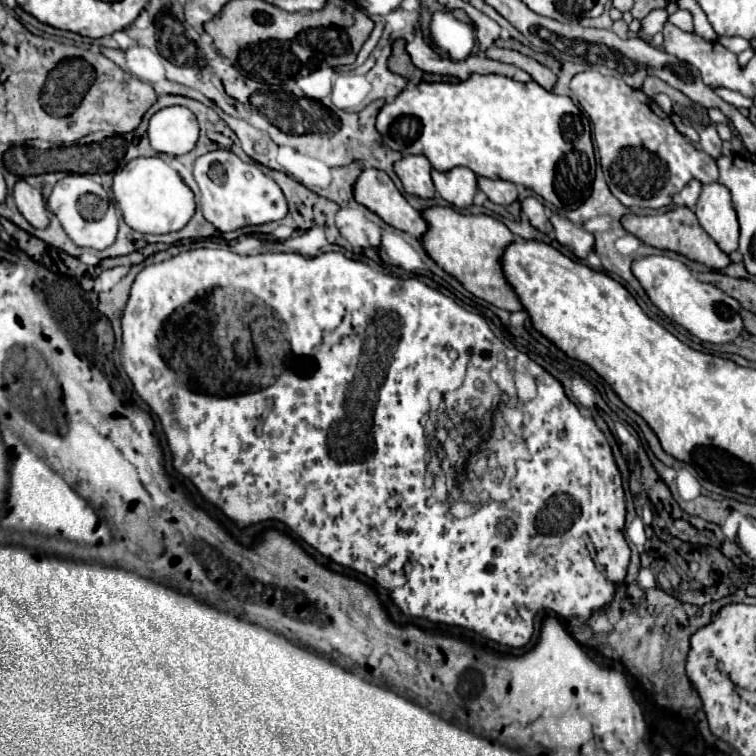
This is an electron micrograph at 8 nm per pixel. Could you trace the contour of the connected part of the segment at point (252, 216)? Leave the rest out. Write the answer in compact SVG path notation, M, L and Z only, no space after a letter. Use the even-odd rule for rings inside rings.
M213 150L199 156L193 176L201 190L203 216L221 232L239 230L249 224L277 222L287 214L287 202L281 188L265 176L255 162L243 162L231 150Z

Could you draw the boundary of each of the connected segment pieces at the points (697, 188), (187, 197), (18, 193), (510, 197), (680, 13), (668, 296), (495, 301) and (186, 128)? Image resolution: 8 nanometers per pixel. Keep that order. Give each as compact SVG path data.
M691 180L691 182L679 192L679 198L681 198L681 202L683 202L685 206L693 208L695 202L697 202L697 198L699 198L699 192L701 192L701 182L699 182L699 180Z
M135 158L123 170L115 172L113 196L123 220L141 234L169 234L181 230L195 212L191 188L161 158Z
M23 178L15 184L13 198L15 198L15 206L29 224L33 224L35 228L45 228L49 224L49 212L45 208L41 192L31 184L27 184Z
M479 178L479 190L487 194L487 198L501 206L511 206L517 200L517 188L513 182L505 180L491 180L491 178Z
M679 8L677 12L669 14L669 22L675 24L677 28L681 28L683 32L693 32L693 16L691 16L689 10Z
M647 256L633 262L633 274L645 288L651 302L671 320L675 320L679 326L689 330L693 336L705 342L713 344L729 344L743 332L743 320L741 320L741 306L735 298L727 296L723 290L719 290L713 284L699 282L691 276L691 270L669 256Z
M433 206L423 212L427 216L427 224L431 224L431 232L423 236L423 244L427 254L451 276L455 276L465 290L473 296L501 308L507 312L523 310L519 296L515 294L513 286L507 282L501 258L509 244L515 242L515 234L499 220L491 216L473 216L473 214L459 214L453 208Z
M169 106L151 116L147 136L155 152L179 156L195 148L199 138L199 124L189 108Z

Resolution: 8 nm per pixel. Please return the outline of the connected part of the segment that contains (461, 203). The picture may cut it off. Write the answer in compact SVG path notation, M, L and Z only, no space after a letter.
M453 168L449 172L433 170L433 182L441 198L455 208L469 208L477 194L477 176L469 168Z

